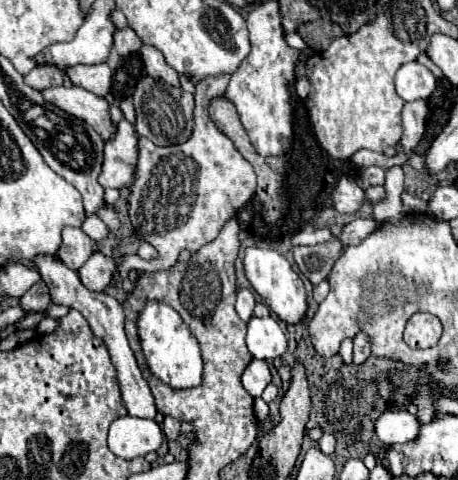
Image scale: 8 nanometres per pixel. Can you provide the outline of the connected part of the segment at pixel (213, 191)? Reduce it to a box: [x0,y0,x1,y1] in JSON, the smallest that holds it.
[129,76,257,264]

